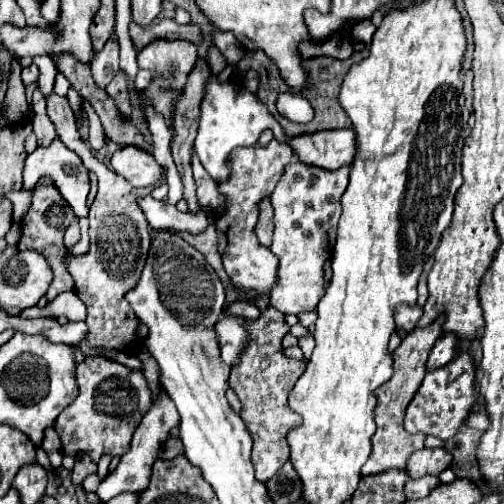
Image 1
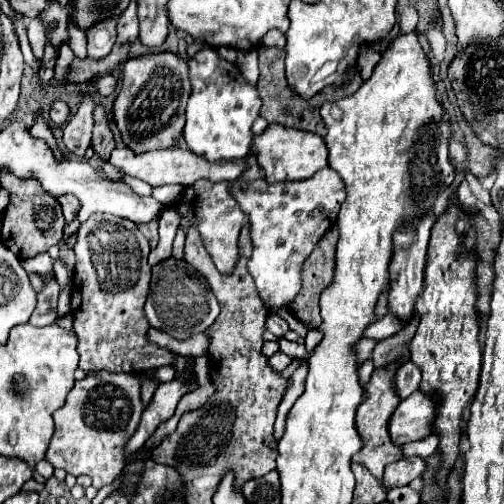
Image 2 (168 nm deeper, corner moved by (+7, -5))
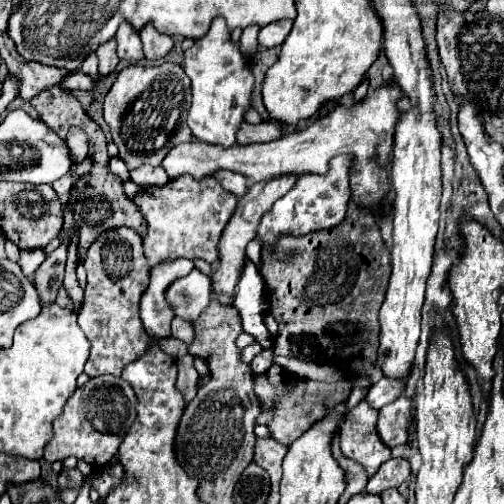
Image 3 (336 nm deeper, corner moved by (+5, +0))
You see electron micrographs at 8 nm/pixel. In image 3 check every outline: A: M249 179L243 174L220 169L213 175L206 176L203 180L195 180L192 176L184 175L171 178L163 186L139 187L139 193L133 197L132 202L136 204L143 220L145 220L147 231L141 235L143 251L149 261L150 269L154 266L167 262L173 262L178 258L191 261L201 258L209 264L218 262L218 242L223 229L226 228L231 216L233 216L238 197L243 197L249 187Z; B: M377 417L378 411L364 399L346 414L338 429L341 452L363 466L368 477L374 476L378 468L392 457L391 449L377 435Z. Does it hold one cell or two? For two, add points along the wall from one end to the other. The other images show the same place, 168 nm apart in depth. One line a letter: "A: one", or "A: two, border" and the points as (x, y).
A: two, border (211, 177), (226, 191), (233, 193), (237, 197)
B: one

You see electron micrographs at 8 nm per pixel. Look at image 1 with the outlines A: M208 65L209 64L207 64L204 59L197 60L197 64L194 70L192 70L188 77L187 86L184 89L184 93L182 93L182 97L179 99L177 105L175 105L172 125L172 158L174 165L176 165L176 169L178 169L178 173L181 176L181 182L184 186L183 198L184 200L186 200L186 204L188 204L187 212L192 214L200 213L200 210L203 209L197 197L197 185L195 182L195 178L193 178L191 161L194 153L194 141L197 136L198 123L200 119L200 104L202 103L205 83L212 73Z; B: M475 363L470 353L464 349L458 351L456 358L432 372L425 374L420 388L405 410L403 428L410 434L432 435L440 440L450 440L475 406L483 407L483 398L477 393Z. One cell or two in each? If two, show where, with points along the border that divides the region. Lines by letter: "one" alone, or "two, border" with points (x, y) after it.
A: one
B: one

